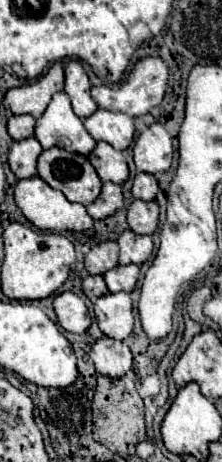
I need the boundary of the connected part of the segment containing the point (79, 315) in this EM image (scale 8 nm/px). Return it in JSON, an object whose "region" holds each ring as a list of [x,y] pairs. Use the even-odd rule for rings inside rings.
{"region":[[[74,292],[58,294],[54,298],[54,310],[58,316],[58,324],[72,334],[84,334],[92,324],[88,306]]]}

